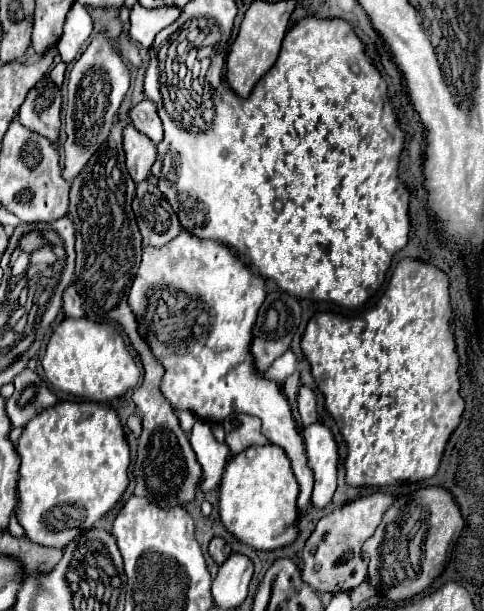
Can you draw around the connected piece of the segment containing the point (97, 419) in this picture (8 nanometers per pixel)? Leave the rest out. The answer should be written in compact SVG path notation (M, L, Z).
M60 401L56 403L54 407L48 407L48 411L42 411L40 415L36 415L36 419L32 419L24 431L22 431L22 437L18 439L18 445L16 445L16 451L20 455L20 481L18 481L18 521L20 525L24 527L26 531L26 537L34 543L40 543L40 545L48 545L48 547L58 547L58 549L64 549L64 545L70 541L70 539L62 539L60 535L64 535L68 529L90 529L100 517L104 517L116 503L118 499L122 497L122 493L126 491L128 487L128 465L130 465L130 449L128 449L128 443L126 443L126 437L124 437L124 429L122 429L122 423L118 419L118 413L110 407L104 407L100 403L92 403L92 401Z

